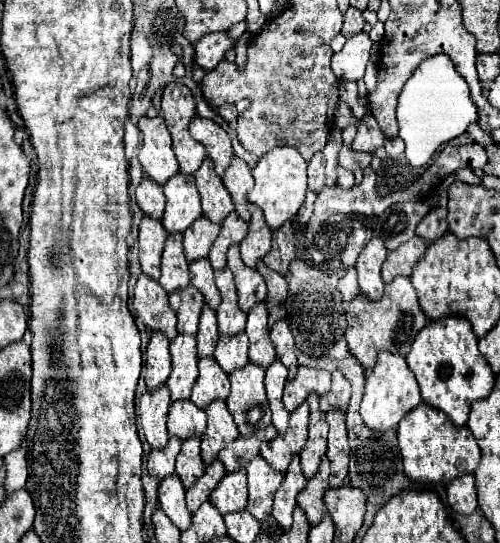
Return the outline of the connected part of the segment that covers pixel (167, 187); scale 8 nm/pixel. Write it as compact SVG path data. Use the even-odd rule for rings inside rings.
M175 174L171 180L163 184L167 206L161 218L167 232L183 232L187 230L195 218L201 216L201 198L193 184L191 176Z

